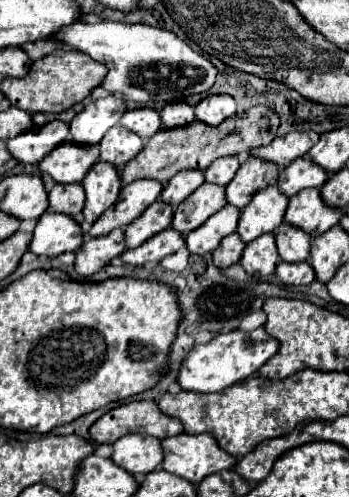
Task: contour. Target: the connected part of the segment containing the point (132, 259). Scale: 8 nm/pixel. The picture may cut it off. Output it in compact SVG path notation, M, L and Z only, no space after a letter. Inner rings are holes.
M167 228L165 232L153 236L153 240L141 244L141 248L125 250L119 258L129 266L143 266L147 262L159 262L161 258L177 252L181 246L185 246L183 234L173 228Z

